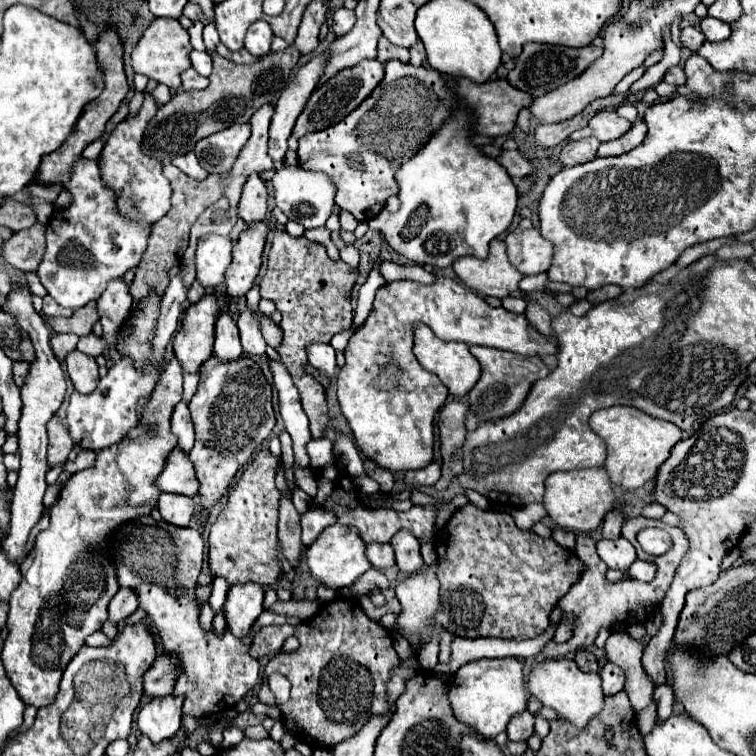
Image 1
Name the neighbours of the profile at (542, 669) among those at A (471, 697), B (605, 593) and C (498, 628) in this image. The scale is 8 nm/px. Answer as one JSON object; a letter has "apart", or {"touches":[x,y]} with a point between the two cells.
{"A":{"touches":[526,683]},"B":{"touches":[552,659]},"C":"apart"}

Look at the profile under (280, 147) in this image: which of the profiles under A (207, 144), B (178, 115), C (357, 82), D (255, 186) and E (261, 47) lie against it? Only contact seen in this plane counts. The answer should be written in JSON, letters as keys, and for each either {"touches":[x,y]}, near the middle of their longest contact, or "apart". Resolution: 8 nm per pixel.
{"A":"apart","B":{"touches":[280,92]},"C":{"touches":[303,109]},"D":"apart","E":"apart"}

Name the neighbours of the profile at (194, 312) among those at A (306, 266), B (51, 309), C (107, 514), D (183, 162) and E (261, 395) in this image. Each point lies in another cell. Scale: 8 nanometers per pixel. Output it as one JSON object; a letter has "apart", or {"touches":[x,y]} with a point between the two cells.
{"A":"apart","B":"apart","C":{"touches":[178,363]},"D":"apart","E":{"touches":[203,363]}}

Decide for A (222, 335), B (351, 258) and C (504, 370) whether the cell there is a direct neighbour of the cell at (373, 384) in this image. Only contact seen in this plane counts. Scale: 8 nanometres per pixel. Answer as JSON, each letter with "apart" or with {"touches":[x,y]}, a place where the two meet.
{"A":"apart","B":"apart","C":{"touches":[506,350]}}

